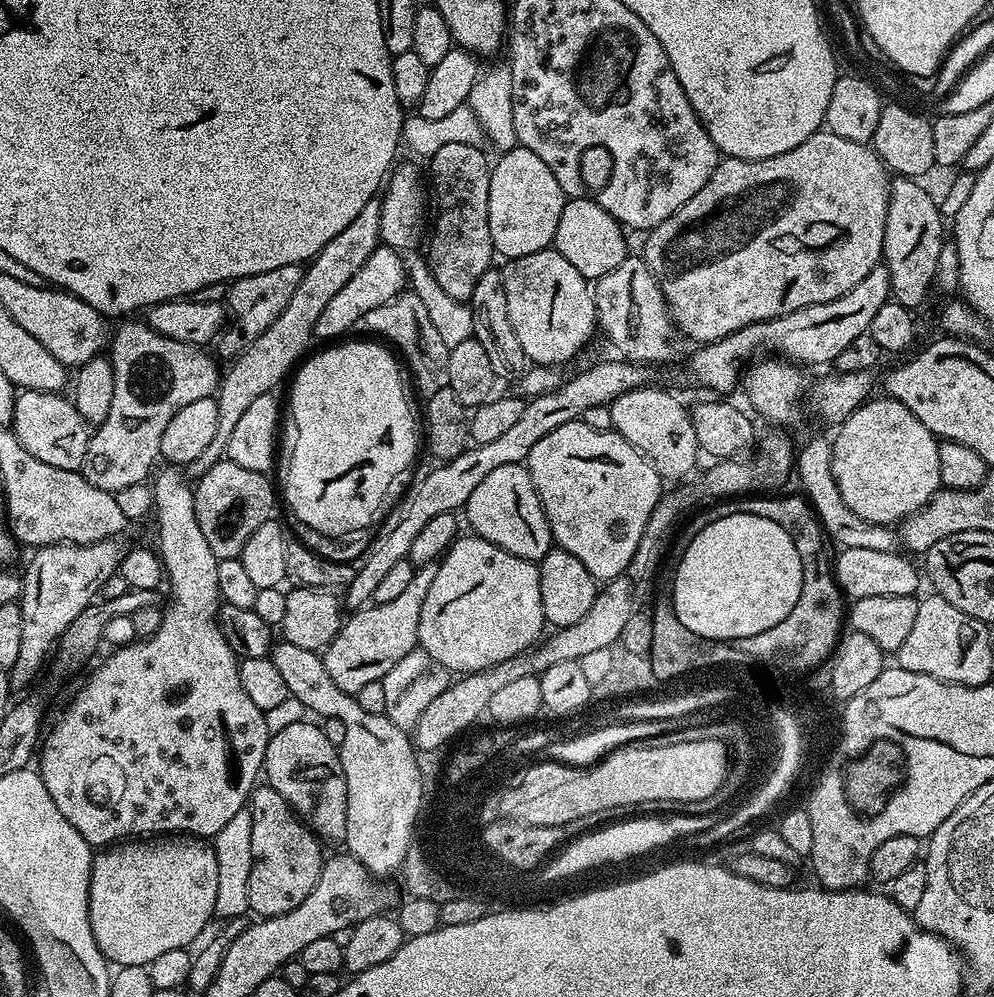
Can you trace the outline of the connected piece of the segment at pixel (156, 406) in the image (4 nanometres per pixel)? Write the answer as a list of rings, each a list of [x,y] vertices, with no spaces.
[[[132,322],[121,323],[124,325],[122,325],[121,328],[112,336],[112,355],[110,355],[110,361],[114,372],[114,398],[110,405],[110,412],[106,416],[104,424],[97,427],[88,437],[88,449],[84,455],[84,462],[82,465],[84,477],[88,479],[90,486],[98,486],[98,490],[106,490],[113,494],[120,490],[125,490],[128,486],[145,483],[145,481],[153,475],[154,469],[157,467],[157,465],[155,466],[156,460],[159,461],[161,459],[160,439],[162,438],[162,430],[166,430],[166,422],[170,422],[170,418],[174,414],[178,414],[178,410],[182,410],[182,406],[190,406],[190,402],[198,402],[198,398],[212,396],[213,393],[219,389],[222,379],[221,369],[216,369],[215,362],[204,353],[207,351],[205,351],[203,347],[195,344],[183,344],[177,340],[166,338],[162,334],[158,334],[154,331],[153,328],[148,327],[147,323],[144,322],[140,322],[140,324],[128,323]]]

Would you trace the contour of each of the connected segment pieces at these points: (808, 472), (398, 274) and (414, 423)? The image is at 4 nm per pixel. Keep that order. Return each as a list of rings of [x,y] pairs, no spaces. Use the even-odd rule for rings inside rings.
[[[816,436],[804,444],[804,449],[799,449],[795,457],[795,467],[800,468],[800,484],[803,495],[812,506],[813,512],[820,519],[820,527],[824,529],[827,539],[840,544],[841,549],[861,548],[862,550],[882,550],[895,552],[898,540],[891,536],[887,527],[879,524],[867,524],[850,506],[842,502],[842,494],[838,490],[838,482],[834,482],[832,473],[832,440],[829,437]],[[897,544],[897,545],[896,545]]]
[[[376,247],[370,254],[370,258],[366,258],[363,266],[356,271],[354,278],[350,278],[350,282],[346,282],[346,286],[342,286],[342,290],[338,290],[338,294],[334,294],[330,302],[326,302],[326,310],[322,310],[322,318],[318,318],[316,323],[316,336],[319,339],[329,339],[328,341],[343,337],[340,335],[347,328],[355,329],[358,318],[370,314],[370,310],[401,295],[406,284],[406,264],[403,259],[400,261],[400,256],[401,253],[395,248]],[[331,336],[336,337],[331,338]]]
[[[368,338],[356,339],[360,340],[352,340],[349,344],[336,342],[328,346],[333,348],[328,348],[317,356],[309,355],[295,369],[290,380],[292,424],[296,427],[296,441],[288,456],[288,473],[284,476],[282,500],[283,503],[284,500],[288,503],[296,520],[306,522],[306,526],[318,530],[318,534],[337,538],[360,534],[363,528],[371,529],[372,519],[383,506],[392,483],[408,467],[411,469],[417,459],[418,416],[417,413],[416,416],[412,413],[412,408],[408,405],[408,392],[400,377],[401,365],[397,357],[383,343]]]

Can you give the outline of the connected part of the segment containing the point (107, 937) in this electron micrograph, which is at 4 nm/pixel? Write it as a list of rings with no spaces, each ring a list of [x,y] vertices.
[[[168,834],[163,838],[132,838],[127,842],[117,842],[111,846],[105,847],[103,850],[97,851],[92,858],[92,873],[90,874],[90,926],[94,930],[94,942],[98,942],[98,950],[102,950],[104,959],[111,962],[116,966],[123,966],[129,964],[130,966],[138,966],[143,964],[147,966],[151,960],[158,958],[158,954],[166,954],[166,950],[178,950],[179,948],[188,948],[192,946],[192,943],[200,936],[200,931],[208,924],[208,919],[213,919],[216,910],[216,899],[218,898],[218,858],[216,857],[216,851],[212,849],[211,843],[207,839],[197,838],[187,834]]]

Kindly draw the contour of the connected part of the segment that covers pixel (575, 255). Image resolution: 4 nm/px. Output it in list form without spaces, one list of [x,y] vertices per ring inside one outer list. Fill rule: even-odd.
[[[572,198],[565,203],[562,214],[558,218],[558,230],[554,247],[557,252],[582,274],[585,280],[595,282],[608,272],[617,271],[624,260],[625,229],[619,220],[606,211],[595,199]]]

